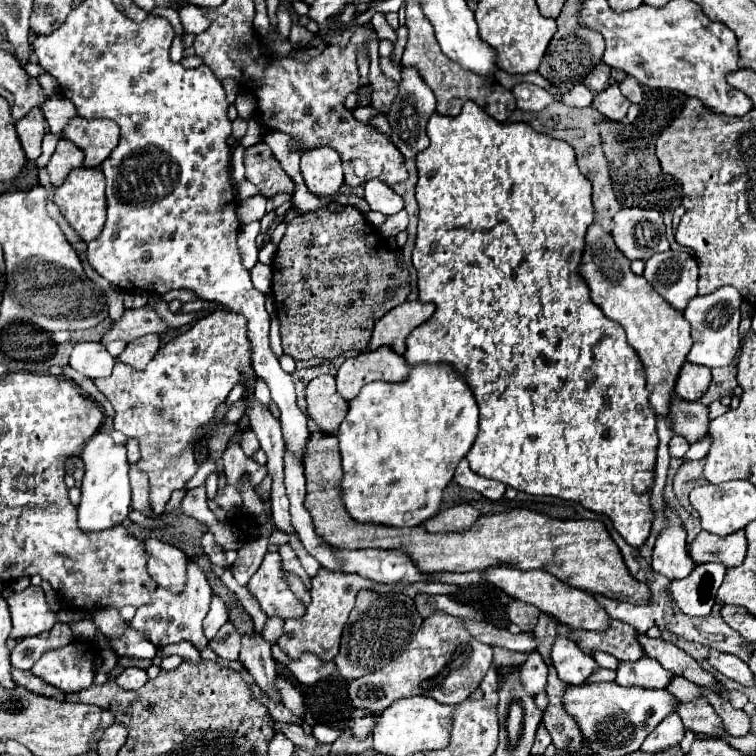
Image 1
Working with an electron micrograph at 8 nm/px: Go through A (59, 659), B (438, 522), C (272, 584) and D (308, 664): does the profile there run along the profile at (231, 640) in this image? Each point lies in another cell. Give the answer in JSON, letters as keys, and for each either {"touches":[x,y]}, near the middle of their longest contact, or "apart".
{"A":"apart","B":"apart","C":"apart","D":"apart"}

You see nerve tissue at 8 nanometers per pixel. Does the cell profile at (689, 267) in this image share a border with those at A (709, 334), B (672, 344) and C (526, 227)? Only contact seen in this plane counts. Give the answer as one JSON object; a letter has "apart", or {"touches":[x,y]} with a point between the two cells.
{"A":{"touches":[688,302]},"B":{"touches":[661,294]},"C":"apart"}

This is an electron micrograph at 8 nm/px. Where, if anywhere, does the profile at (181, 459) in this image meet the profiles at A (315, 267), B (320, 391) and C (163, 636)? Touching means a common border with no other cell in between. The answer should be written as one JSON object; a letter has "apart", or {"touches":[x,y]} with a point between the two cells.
{"A":"apart","B":"apart","C":"apart"}

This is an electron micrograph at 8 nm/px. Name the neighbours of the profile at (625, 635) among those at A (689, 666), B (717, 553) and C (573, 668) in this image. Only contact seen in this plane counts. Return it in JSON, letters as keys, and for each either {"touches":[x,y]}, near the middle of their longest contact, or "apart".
{"A":{"touches":[640,644]},"B":"apart","C":{"touches":[582,649]}}

